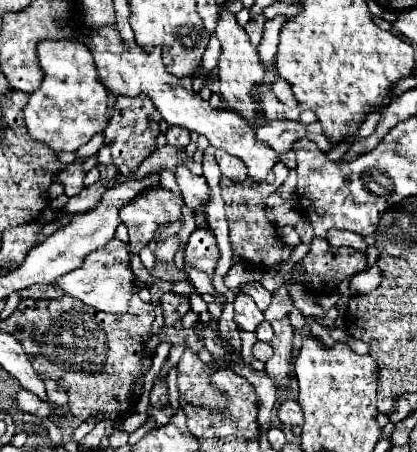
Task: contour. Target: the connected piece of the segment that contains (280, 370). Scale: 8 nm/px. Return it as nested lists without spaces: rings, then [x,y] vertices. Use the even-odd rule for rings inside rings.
[[[288,318],[274,320],[272,328],[276,332],[272,340],[274,356],[266,362],[266,376],[274,382],[276,390],[288,390],[290,388],[290,362],[292,362],[292,338],[294,328],[290,326]]]

